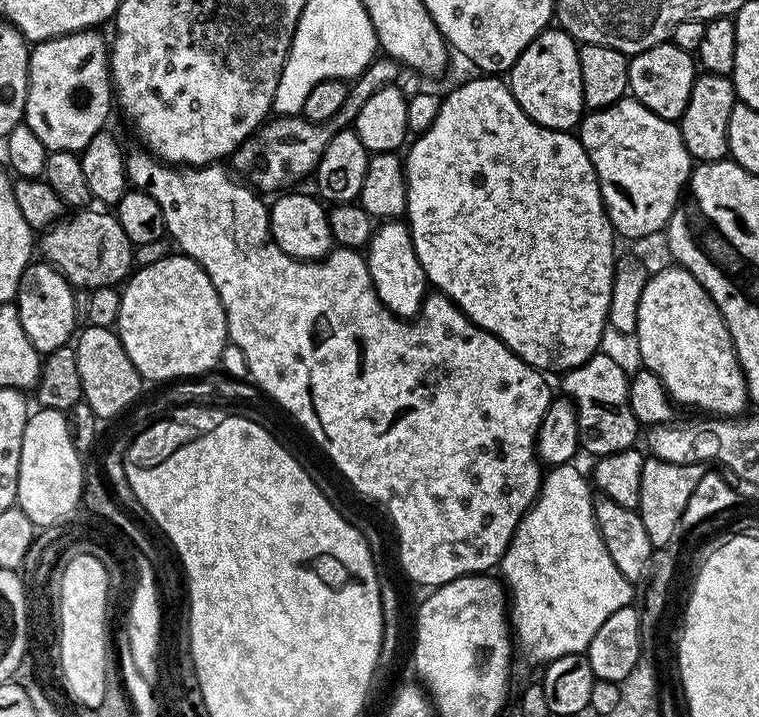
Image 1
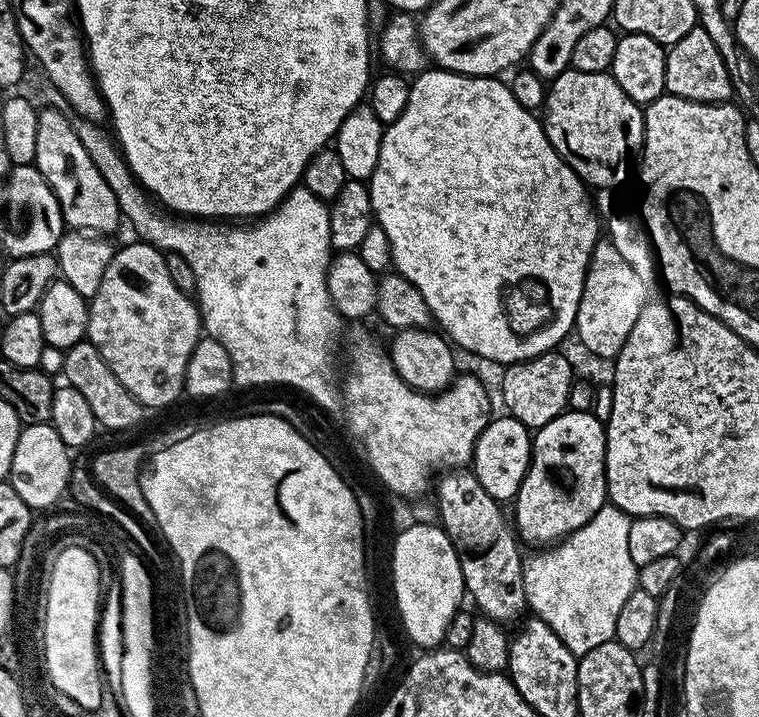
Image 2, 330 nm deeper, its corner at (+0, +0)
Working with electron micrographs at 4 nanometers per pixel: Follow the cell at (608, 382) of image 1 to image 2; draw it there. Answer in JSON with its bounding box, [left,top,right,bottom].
[500,351,574,430]

